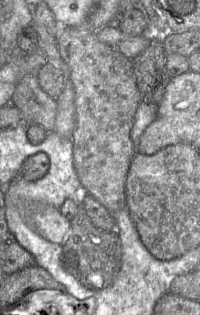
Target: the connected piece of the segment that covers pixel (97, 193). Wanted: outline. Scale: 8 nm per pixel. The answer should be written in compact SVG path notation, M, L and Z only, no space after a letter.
M62 28L58 46L75 88L76 126L71 140L82 193L89 194L114 214L126 206L126 178L136 154L131 130L141 99L132 60L102 43L95 32Z

